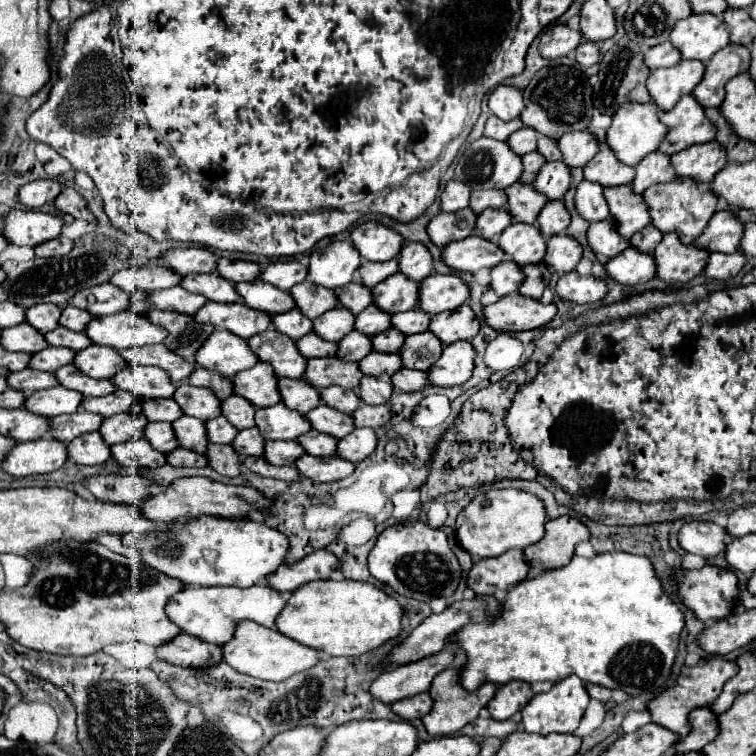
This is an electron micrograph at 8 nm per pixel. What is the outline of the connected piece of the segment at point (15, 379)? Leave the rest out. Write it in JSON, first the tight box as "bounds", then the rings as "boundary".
{"bounds":[7,368,57,394],"boundary":[[[25,368],[25,370],[9,374],[7,386],[13,388],[13,390],[19,390],[23,394],[29,394],[29,392],[35,392],[35,390],[57,386],[57,380],[53,380],[53,374],[49,374],[49,372],[37,372],[37,370]]]}

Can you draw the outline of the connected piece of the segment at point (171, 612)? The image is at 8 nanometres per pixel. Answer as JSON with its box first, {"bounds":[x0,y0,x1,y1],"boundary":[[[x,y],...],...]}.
{"bounds":[165,586,287,646],"boundary":[[[187,586],[181,594],[177,592],[173,596],[165,612],[169,620],[173,620],[185,634],[223,646],[233,638],[233,632],[241,620],[253,620],[265,628],[273,628],[285,604],[287,604],[287,598],[269,586],[253,586],[247,590],[221,588],[221,586],[213,586],[213,588]]]}

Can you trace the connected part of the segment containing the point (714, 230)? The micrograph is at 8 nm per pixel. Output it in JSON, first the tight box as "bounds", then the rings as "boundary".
{"bounds":[693,212,743,254],"boundary":[[[715,212],[703,234],[693,242],[693,246],[707,252],[733,254],[737,252],[737,240],[741,240],[741,232],[743,224],[731,212]]]}

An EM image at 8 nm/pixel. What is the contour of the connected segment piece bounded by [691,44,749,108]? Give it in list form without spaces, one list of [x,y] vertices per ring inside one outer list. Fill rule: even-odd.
[[[729,44],[725,46],[721,52],[715,52],[707,62],[705,62],[705,74],[703,74],[703,80],[699,82],[699,86],[691,92],[693,98],[703,106],[703,108],[709,108],[709,106],[721,106],[721,96],[725,96],[725,84],[737,76],[737,74],[743,74],[745,70],[749,68],[749,50],[747,48],[741,48],[737,44]]]

